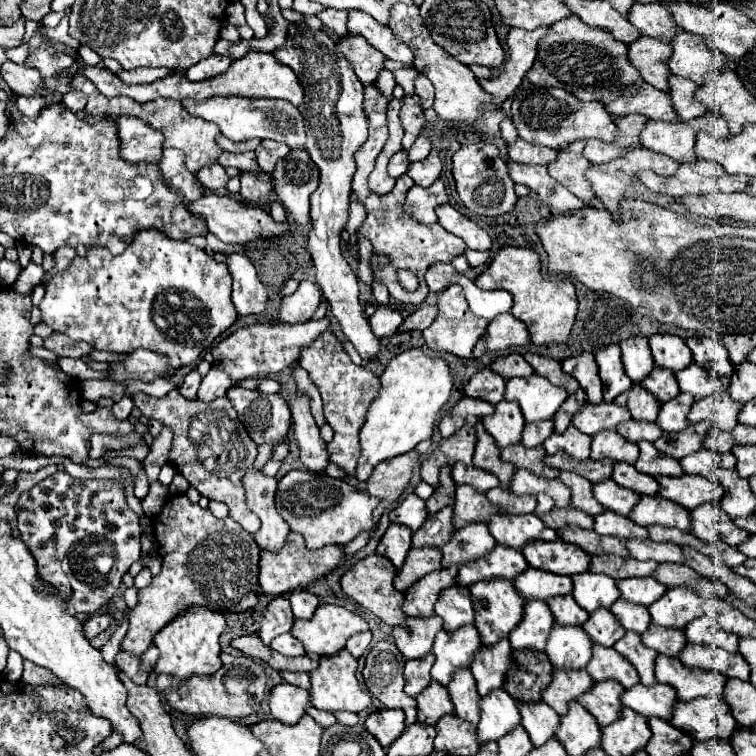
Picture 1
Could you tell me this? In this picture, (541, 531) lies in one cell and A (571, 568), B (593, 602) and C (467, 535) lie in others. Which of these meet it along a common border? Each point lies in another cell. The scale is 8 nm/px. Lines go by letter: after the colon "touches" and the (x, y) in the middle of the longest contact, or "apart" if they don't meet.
A: touches (540, 540)
B: apart
C: touches (491, 534)

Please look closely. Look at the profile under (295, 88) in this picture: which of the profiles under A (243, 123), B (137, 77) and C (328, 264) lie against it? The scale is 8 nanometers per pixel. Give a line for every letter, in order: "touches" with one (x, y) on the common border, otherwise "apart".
A: touches (240, 98)
B: touches (142, 83)
C: touches (295, 75)

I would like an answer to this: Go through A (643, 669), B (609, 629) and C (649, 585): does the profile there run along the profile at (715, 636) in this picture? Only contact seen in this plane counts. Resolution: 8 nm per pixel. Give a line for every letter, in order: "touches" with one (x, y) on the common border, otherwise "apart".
A: apart
B: apart
C: apart

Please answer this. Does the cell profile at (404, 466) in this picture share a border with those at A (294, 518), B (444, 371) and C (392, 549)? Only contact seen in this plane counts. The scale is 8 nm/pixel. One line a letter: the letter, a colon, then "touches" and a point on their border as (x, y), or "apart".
A: touches (373, 495)
B: touches (387, 459)
C: apart

